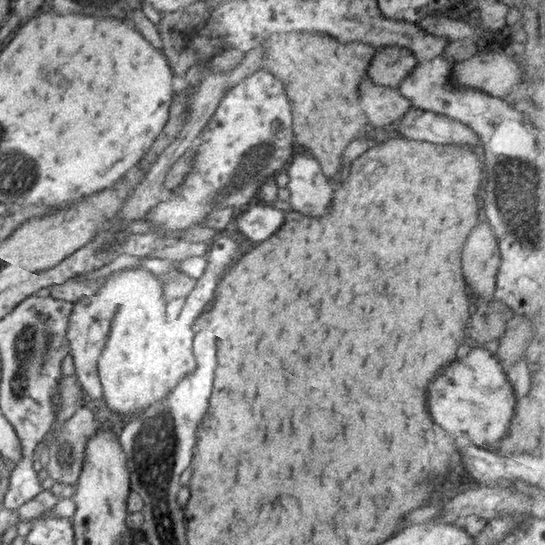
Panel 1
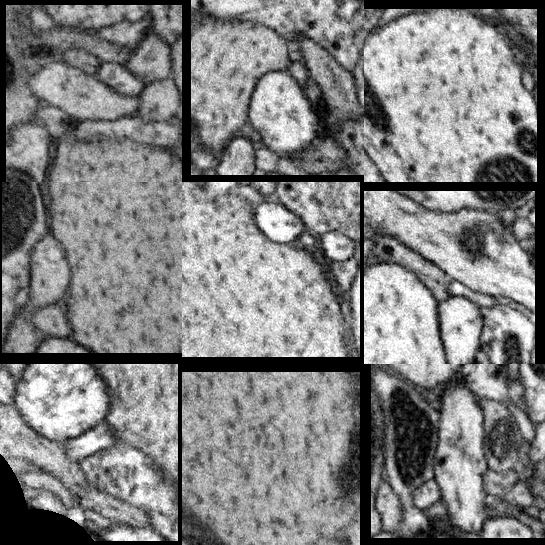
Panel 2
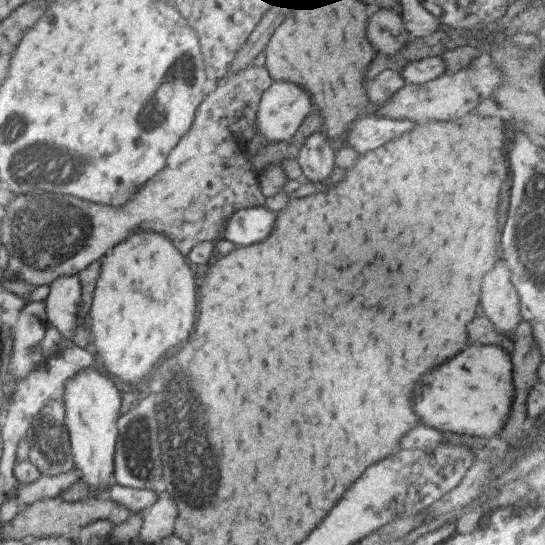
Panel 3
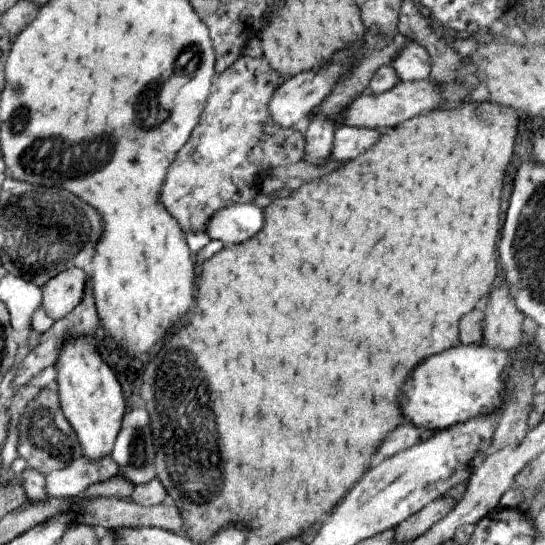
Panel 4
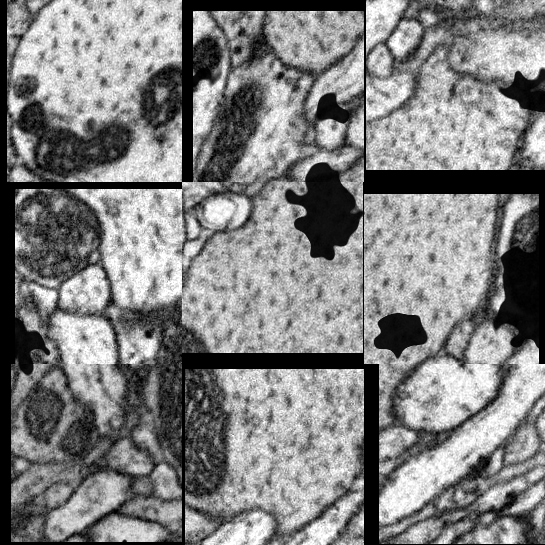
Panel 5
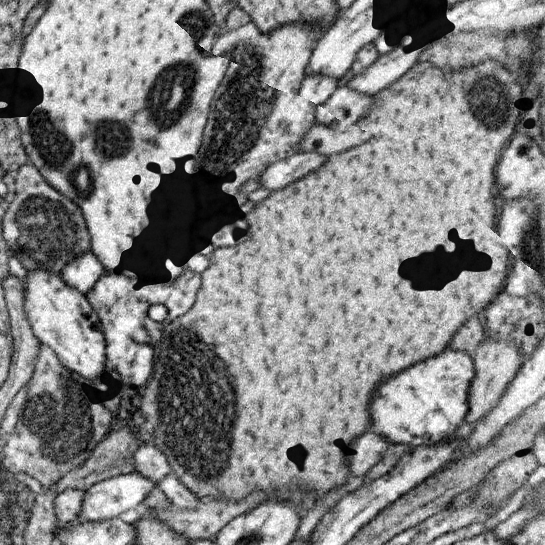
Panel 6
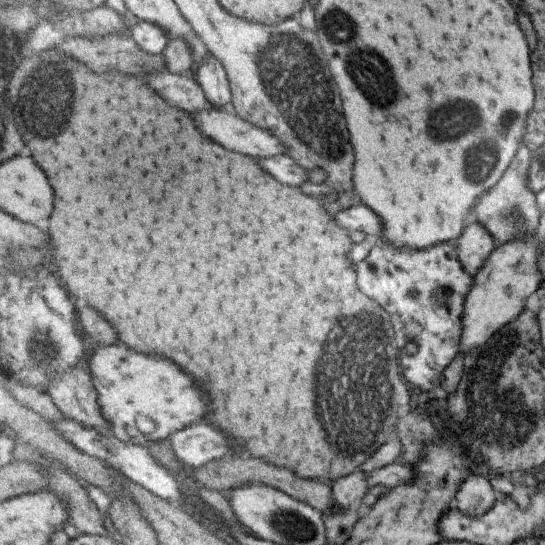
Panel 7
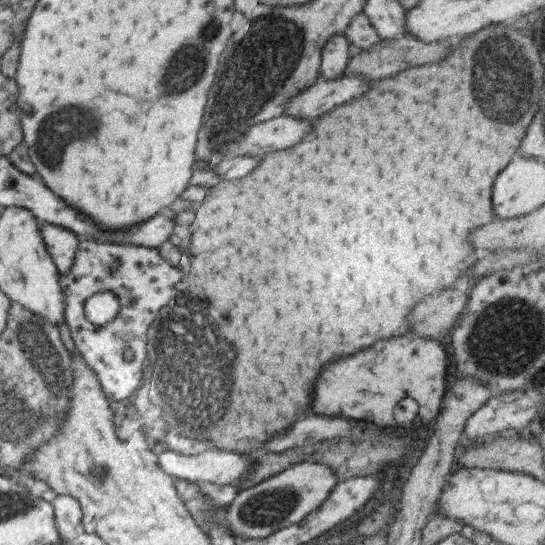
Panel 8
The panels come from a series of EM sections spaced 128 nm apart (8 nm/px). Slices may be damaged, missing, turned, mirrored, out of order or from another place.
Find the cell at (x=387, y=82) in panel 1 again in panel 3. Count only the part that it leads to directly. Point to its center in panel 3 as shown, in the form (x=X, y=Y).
(x=386, y=31)

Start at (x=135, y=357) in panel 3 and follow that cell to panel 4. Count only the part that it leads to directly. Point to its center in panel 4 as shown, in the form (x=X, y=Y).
(x=101, y=92)

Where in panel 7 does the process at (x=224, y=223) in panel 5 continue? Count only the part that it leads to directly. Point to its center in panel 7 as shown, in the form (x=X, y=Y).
(x=356, y=219)

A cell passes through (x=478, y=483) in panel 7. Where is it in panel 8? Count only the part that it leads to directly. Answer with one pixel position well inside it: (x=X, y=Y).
(x=69, y=519)

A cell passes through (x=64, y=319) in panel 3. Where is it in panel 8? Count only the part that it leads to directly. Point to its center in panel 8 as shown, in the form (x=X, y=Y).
(x=60, y=243)

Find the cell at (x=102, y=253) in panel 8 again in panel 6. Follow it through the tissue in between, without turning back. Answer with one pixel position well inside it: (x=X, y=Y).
(x=122, y=304)

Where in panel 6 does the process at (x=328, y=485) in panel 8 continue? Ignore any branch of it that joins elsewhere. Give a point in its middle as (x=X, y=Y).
(x=251, y=540)

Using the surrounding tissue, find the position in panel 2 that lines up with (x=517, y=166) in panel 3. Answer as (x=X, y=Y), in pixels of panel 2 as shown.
(x=32, y=170)

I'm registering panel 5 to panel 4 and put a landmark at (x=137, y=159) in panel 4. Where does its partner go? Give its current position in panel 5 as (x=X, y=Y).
(x=143, y=159)

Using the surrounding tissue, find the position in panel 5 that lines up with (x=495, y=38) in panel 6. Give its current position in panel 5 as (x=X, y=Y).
(x=506, y=33)

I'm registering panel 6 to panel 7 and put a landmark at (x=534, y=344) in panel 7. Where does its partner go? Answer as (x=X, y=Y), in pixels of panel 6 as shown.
(x=19, y=351)

